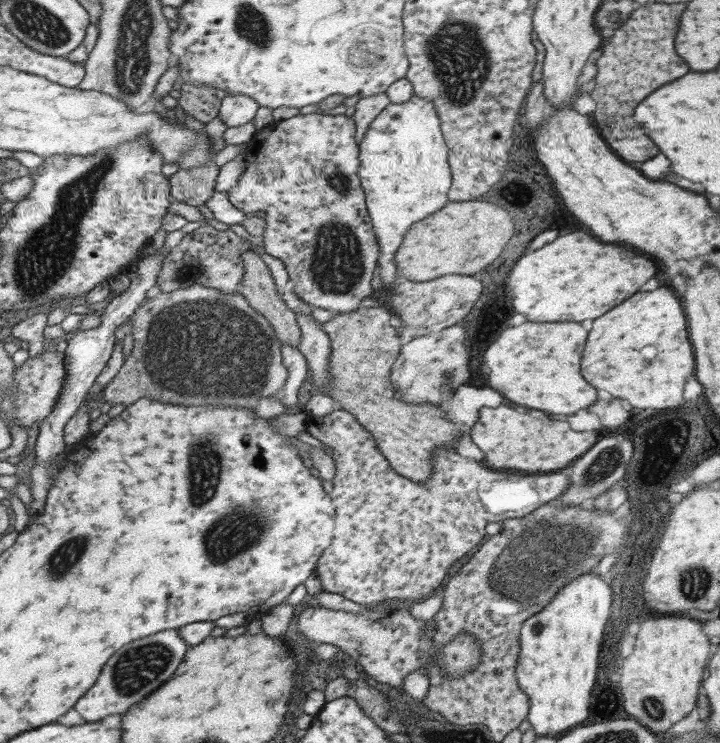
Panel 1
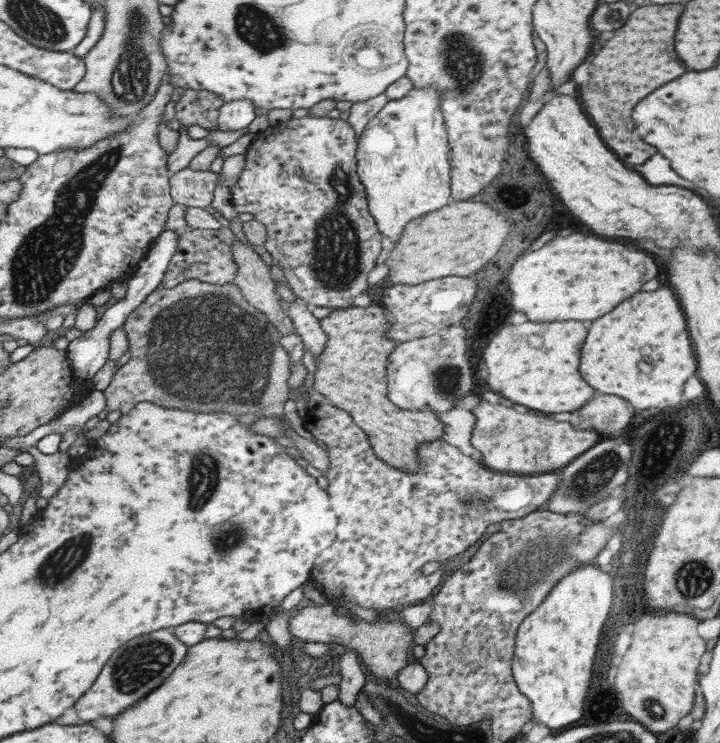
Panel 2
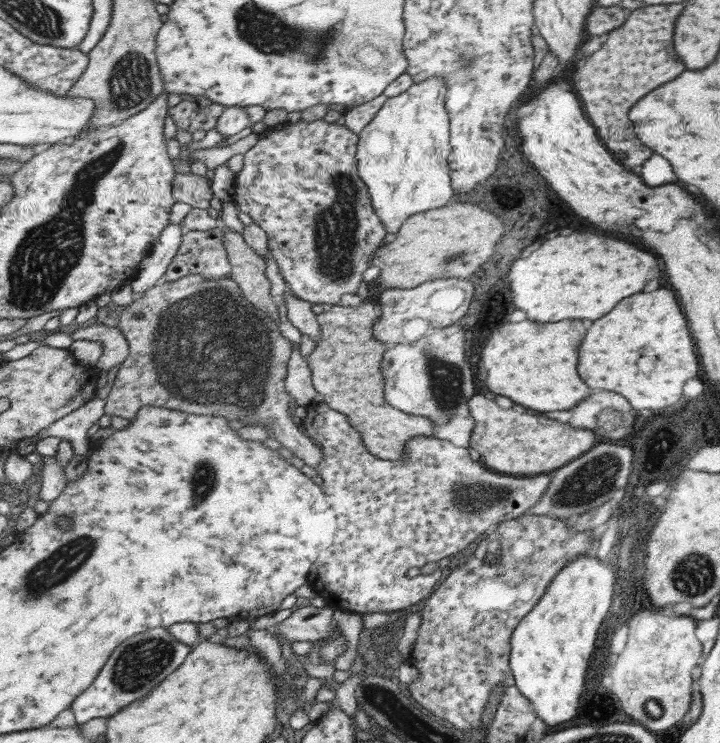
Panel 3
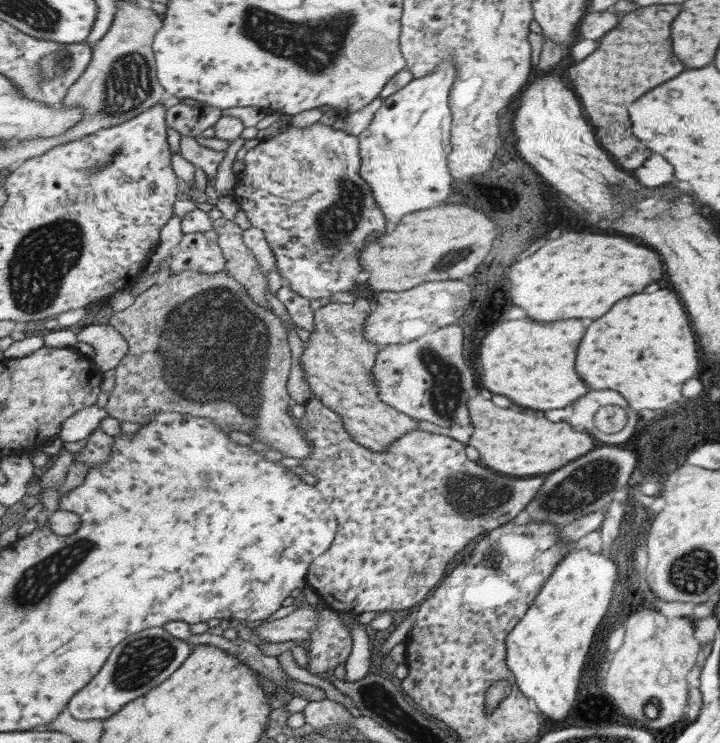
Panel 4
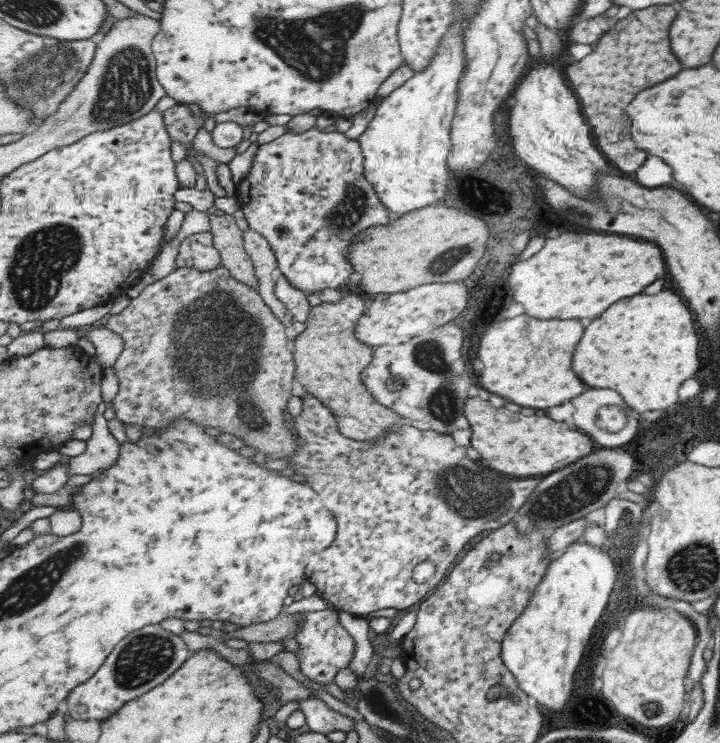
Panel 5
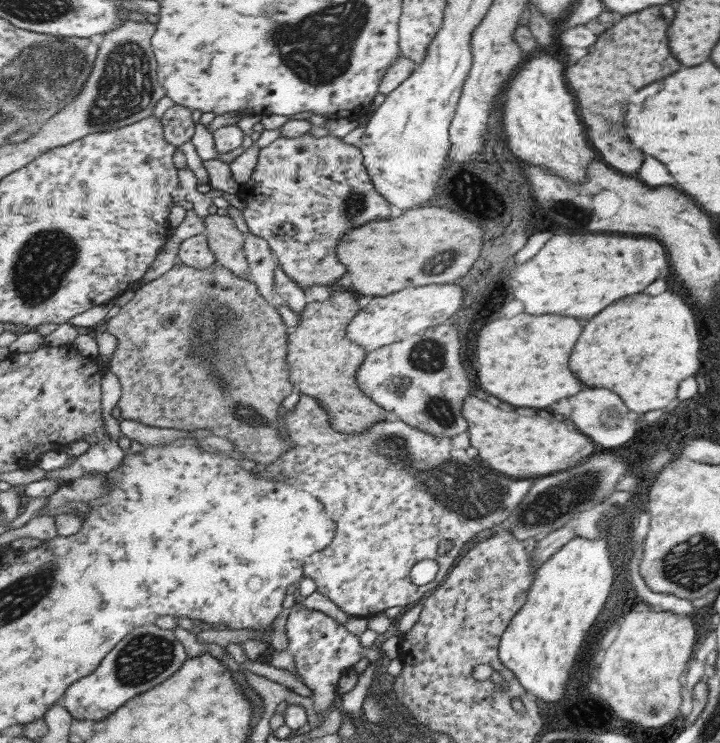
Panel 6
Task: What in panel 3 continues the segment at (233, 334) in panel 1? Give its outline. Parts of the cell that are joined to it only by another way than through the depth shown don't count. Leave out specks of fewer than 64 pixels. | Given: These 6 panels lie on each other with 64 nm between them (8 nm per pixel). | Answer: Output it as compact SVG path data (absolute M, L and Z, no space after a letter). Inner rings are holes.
M189 274L177 282L167 280L163 286L155 286L145 292L119 316L119 330L125 332L131 344L131 354L115 376L105 402L105 416L133 422L143 408L155 406L193 416L225 418L227 422L237 420L243 426L253 428L263 426L269 428L269 436L287 448L295 458L303 460L311 468L321 466L323 450L313 442L313 438L307 438L295 426L289 414L291 392L287 392L287 378L293 358L293 344L283 338L279 324L271 318L271 314L259 310L247 300L237 280L207 280L201 274Z

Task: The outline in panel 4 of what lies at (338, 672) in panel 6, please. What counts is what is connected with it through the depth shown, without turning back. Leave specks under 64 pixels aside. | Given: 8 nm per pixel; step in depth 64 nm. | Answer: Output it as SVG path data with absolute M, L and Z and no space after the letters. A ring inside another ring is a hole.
M333 608L321 610L319 630L305 642L311 674L323 676L329 670L345 664L353 652L353 638L339 620L339 612Z

